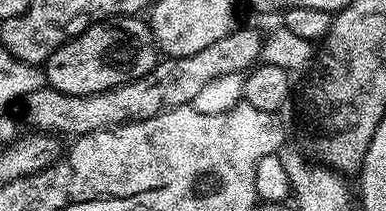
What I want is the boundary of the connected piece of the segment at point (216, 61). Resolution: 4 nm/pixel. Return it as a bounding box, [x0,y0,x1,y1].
[24,27,263,139]

